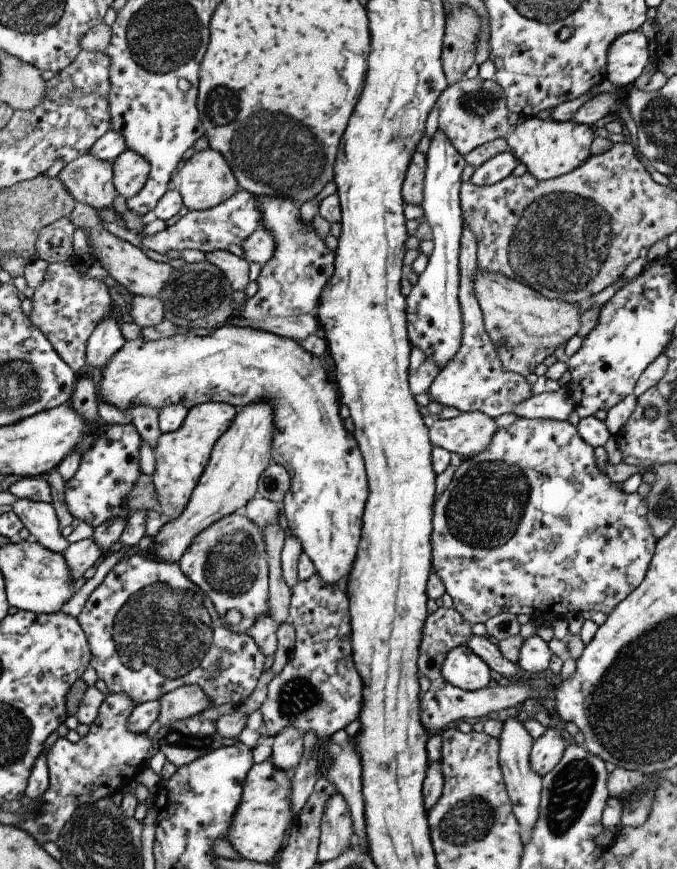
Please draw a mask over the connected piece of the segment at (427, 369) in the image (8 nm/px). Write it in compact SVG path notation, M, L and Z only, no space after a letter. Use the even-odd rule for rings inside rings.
M412 348L409 353L407 382L409 392L414 398L424 396L439 368L421 350Z

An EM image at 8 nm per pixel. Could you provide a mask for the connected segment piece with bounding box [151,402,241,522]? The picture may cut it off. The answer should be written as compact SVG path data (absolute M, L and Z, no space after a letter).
M207 402L188 409L181 426L170 433L161 433L157 438L154 452L154 471L151 474L159 512L171 522L181 514L197 480L207 464L215 441L229 428L233 418L241 412L240 405Z

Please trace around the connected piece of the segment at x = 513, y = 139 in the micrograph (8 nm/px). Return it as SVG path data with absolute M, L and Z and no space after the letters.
M537 116L522 118L504 141L510 153L526 166L526 171L537 180L545 181L563 176L575 170L589 158L589 146L593 140L593 128L577 122L559 122L552 119L541 120Z

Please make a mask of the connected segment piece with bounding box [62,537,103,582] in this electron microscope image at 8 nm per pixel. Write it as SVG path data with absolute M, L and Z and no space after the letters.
M91 537L69 543L62 555L67 568L69 568L69 574L71 574L73 582L82 578L85 570L91 566L96 567L99 560L103 557L99 546L91 540Z

